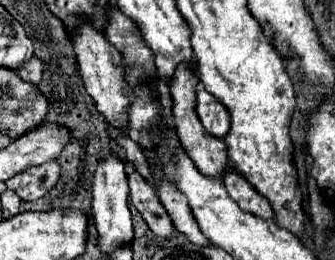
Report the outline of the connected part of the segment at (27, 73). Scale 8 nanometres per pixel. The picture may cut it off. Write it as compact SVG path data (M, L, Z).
M30 58L24 66L20 66L20 68L16 70L16 74L18 74L24 82L36 84L36 82L42 78L42 62L40 62L40 60Z

